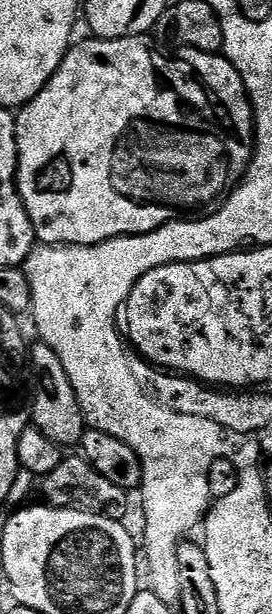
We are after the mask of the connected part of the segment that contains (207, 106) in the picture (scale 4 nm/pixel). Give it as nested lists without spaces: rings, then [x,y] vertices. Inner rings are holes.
[[[145,34],[143,36],[127,36],[117,40],[87,38],[88,40],[82,41],[81,44],[80,41],[73,43],[64,56],[64,60],[58,66],[58,70],[50,78],[48,85],[29,104],[25,104],[23,108],[19,109],[16,116],[16,188],[20,192],[24,208],[28,212],[28,217],[32,223],[32,229],[36,232],[36,239],[40,244],[77,244],[89,248],[91,244],[101,244],[114,239],[115,236],[137,236],[143,232],[155,232],[156,229],[164,224],[170,224],[174,220],[188,218],[193,214],[203,213],[205,210],[219,208],[232,189],[244,179],[248,165],[252,163],[252,153],[254,151],[254,109],[251,100],[248,99],[248,91],[244,85],[244,79],[240,77],[240,72],[232,65],[231,59],[223,54],[203,52],[197,48],[177,47],[175,50],[168,46],[152,48],[152,38],[151,35]]]

